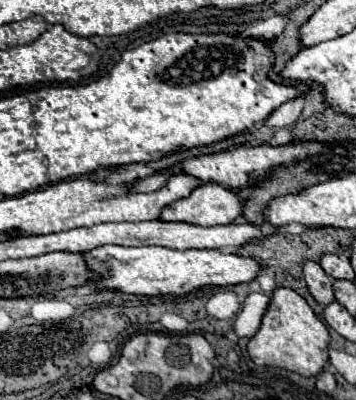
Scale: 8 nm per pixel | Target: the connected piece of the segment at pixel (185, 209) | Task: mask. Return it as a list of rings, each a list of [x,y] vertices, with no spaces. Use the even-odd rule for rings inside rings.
[[[205,183],[193,189],[193,193],[187,199],[167,205],[161,213],[161,219],[163,221],[183,221],[183,223],[193,223],[193,225],[229,225],[237,217],[241,217],[243,207],[245,207],[245,199],[239,197],[237,189],[227,189],[217,183]]]

